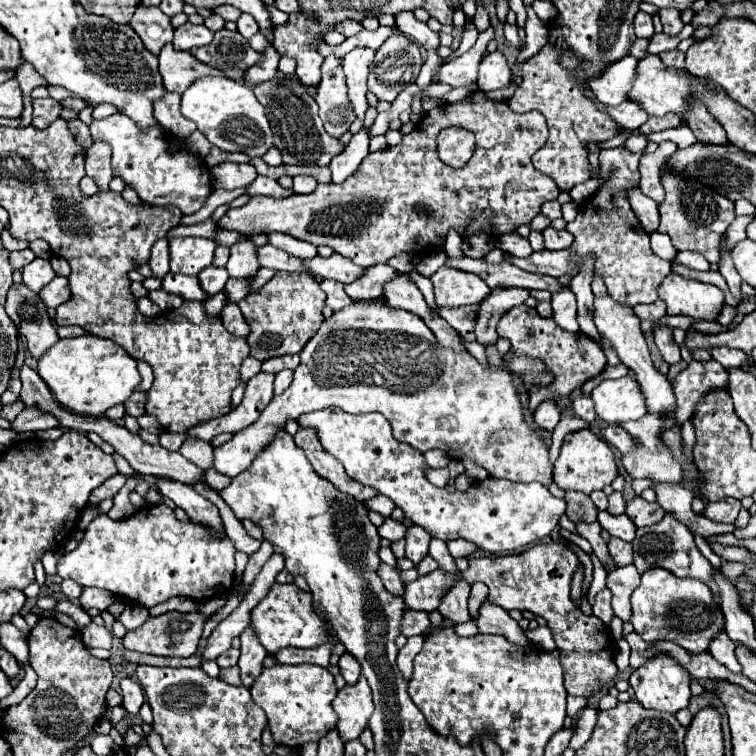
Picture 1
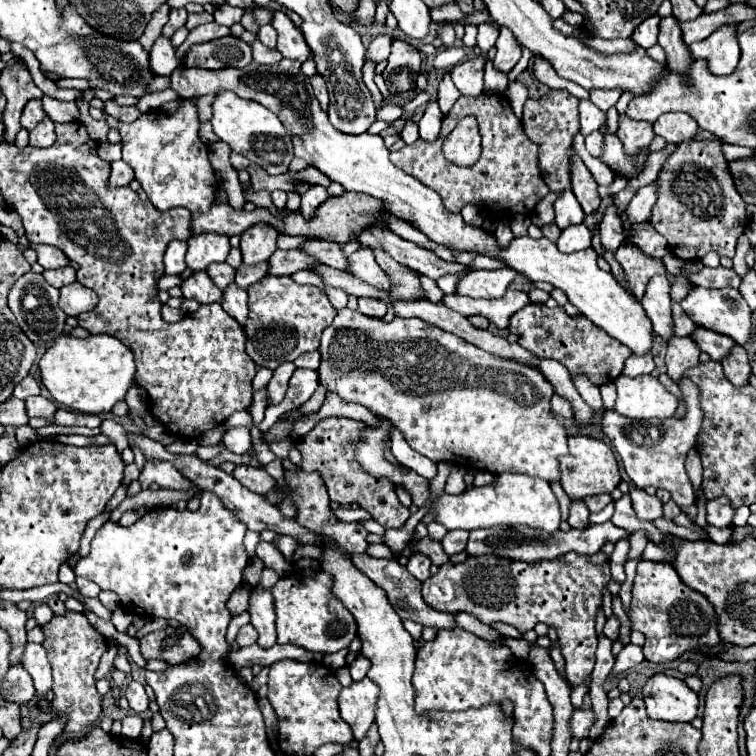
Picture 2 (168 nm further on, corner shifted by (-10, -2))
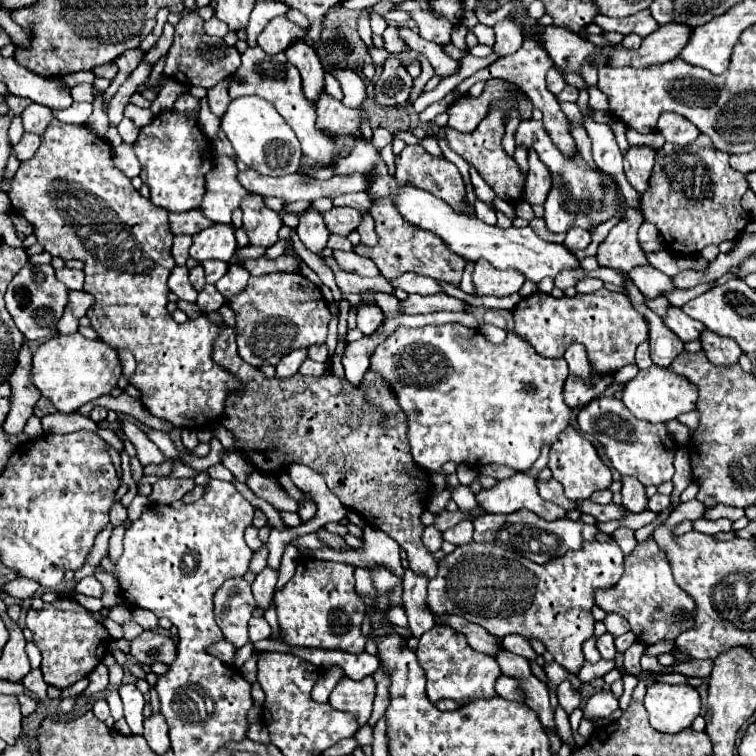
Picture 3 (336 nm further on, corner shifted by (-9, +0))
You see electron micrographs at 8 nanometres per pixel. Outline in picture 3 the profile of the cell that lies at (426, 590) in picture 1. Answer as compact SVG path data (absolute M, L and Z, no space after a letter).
M615 541L583 543L579 551L567 551L567 555L551 559L545 565L537 565L531 559L515 553L513 549L503 549L493 543L467 543L463 547L457 547L443 561L439 561L437 577L433 577L427 587L427 605L437 615L461 615L467 621L491 631L491 635L499 639L503 639L509 633L519 633L527 639L537 637L545 643L547 651L559 665L563 665L569 673L577 675L581 665L585 663L581 647L593 635L595 619L591 615L591 607L595 605L595 591L611 589L619 581L621 573L623 553Z

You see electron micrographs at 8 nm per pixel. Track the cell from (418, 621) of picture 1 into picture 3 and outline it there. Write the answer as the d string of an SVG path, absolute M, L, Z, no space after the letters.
M389 607L389 621L397 627L403 627L407 629L409 623L407 623L407 615L405 615L405 609L403 607Z

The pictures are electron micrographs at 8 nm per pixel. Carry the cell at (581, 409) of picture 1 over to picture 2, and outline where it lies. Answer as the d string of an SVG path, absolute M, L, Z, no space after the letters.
M574 375L572 377L572 381L574 381L574 387L578 389L578 393L580 393L580 397L594 409L594 411L602 411L604 407L602 407L602 397L600 397L600 387L598 385L594 385L586 375Z

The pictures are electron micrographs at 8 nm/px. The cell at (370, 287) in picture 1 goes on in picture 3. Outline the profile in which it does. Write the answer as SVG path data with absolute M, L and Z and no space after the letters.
M377 303L361 305L359 311L357 311L357 329L363 331L365 335L371 335L383 319L385 319L383 311L381 311L381 307Z

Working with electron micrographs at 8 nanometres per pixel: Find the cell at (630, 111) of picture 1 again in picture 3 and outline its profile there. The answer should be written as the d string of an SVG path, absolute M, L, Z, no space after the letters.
M631 145L623 157L625 175L639 193L647 189L653 163L655 163L655 151L649 145Z

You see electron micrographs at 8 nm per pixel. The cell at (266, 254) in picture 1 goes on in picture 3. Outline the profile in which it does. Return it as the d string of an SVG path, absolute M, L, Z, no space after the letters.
M367 291L367 295L371 295L375 299L375 303L385 311L385 317L399 317L403 315L399 311L399 303L401 299L395 293L383 293L383 291Z

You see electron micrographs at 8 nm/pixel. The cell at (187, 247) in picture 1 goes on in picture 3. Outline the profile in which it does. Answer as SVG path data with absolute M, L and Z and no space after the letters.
M217 223L205 231L199 231L193 237L189 255L199 263L209 261L209 259L229 261L233 257L235 249L237 249L237 243L235 243L235 235L233 235L233 227Z

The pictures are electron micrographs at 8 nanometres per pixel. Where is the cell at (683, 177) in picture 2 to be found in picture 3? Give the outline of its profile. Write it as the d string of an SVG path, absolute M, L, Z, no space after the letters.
M699 135L683 147L665 143L655 155L649 189L641 195L643 219L657 227L669 251L693 255L707 245L733 241L743 233L749 215L741 207L741 197L747 189L745 175L729 165L725 151L715 151L707 135Z

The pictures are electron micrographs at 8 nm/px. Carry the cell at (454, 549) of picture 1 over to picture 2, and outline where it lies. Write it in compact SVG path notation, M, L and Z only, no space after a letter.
M610 521L600 523L600 525L588 525L584 529L556 531L552 535L540 533L530 527L490 527L490 529L472 529L466 551L468 551L468 555L496 553L500 557L510 557L510 559L520 559L520 561L542 561L542 559L562 557L570 551L582 553L582 555L592 555L592 553L598 553L606 541L616 543L622 537L628 537L624 533L624 529L616 529L616 525L612 525Z

